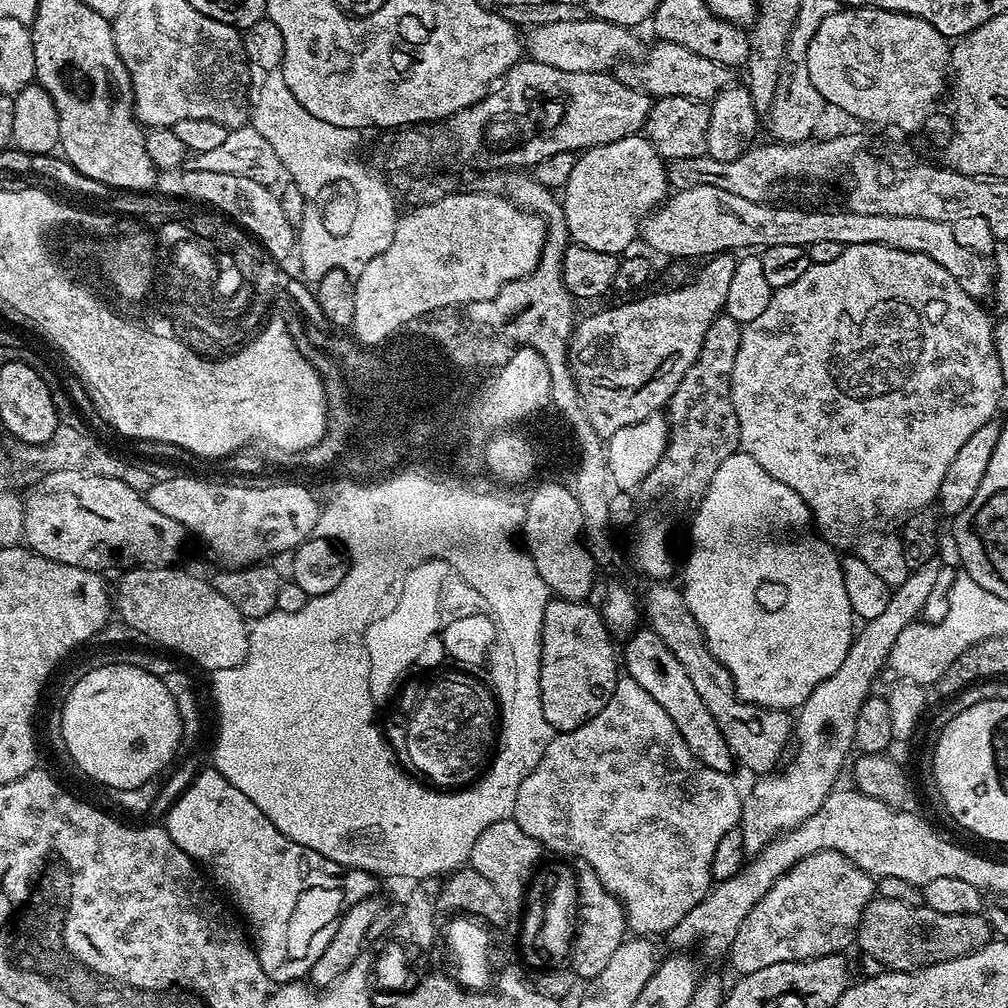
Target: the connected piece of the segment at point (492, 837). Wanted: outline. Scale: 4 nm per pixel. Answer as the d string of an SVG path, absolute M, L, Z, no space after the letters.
M512 818L486 826L486 830L482 830L482 834L478 834L474 842L470 867L482 874L482 878L486 878L486 882L490 882L494 890L498 890L502 902L506 902L509 921L516 922L521 919L524 898L528 895L528 886L537 871L536 863L540 860L540 852L542 853L542 845L530 838L530 834L526 834L526 830L522 830L522 826L518 826Z

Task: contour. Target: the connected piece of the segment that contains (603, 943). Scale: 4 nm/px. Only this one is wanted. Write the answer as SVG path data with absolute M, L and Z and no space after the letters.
M577 859L574 871L578 893L578 919L576 934L572 938L570 968L581 981L587 982L594 980L598 974L602 974L602 970L610 963L614 950L622 946L628 932L628 920L624 916L624 905L621 904L618 897L610 894L610 890L606 890L606 886L602 886L590 862Z

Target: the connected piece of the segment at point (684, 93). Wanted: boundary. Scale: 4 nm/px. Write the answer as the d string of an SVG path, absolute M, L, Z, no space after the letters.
M661 40L653 45L641 64L619 65L621 68L618 78L626 86L646 92L653 98L677 96L710 102L729 83L730 72L723 64L716 64L710 58L702 58L702 54L694 54L694 50L686 50L686 46L678 46L674 42Z

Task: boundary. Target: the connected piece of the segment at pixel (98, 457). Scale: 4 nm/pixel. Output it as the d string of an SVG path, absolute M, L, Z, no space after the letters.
M59 425L46 443L22 443L22 441L8 436L4 438L5 442L2 450L13 463L18 462L24 466L34 468L40 474L67 470L92 474L94 477L116 478L120 482L125 482L136 492L146 494L150 486L155 483L155 480L145 470L144 465L141 463L134 464L120 458L89 434L86 430L80 431Z

